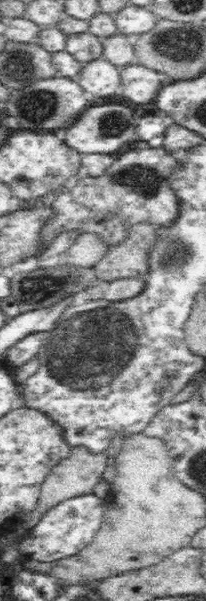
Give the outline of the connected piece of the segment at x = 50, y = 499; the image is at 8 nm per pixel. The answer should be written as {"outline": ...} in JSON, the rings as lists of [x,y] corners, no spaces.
{"outline":[[[77,446],[74,447],[71,456],[60,460],[60,463],[55,465],[54,471],[51,472],[50,476],[47,476],[37,506],[29,512],[29,516],[27,516],[27,518],[33,522],[31,528],[37,526],[37,523],[45,516],[46,512],[54,509],[64,500],[91,494],[94,491],[94,487],[100,482],[100,478],[103,477],[107,457],[108,454],[103,454],[103,456],[92,456],[84,447]]]}

